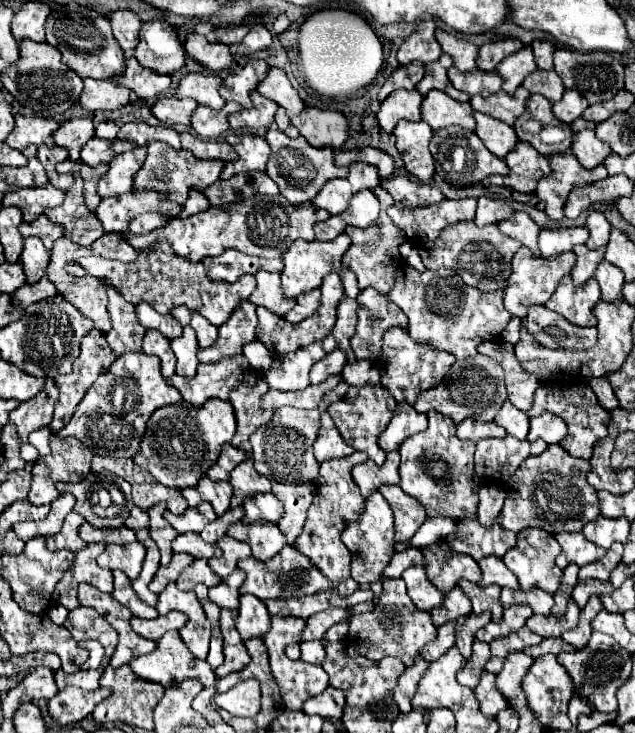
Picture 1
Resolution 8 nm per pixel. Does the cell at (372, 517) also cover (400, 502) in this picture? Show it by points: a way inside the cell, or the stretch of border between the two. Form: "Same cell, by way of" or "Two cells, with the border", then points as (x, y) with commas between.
Two cells, with the border (379, 491), (383, 495), (383, 498), (387, 500), (387, 502), (391, 505), (395, 517), (396, 542)

